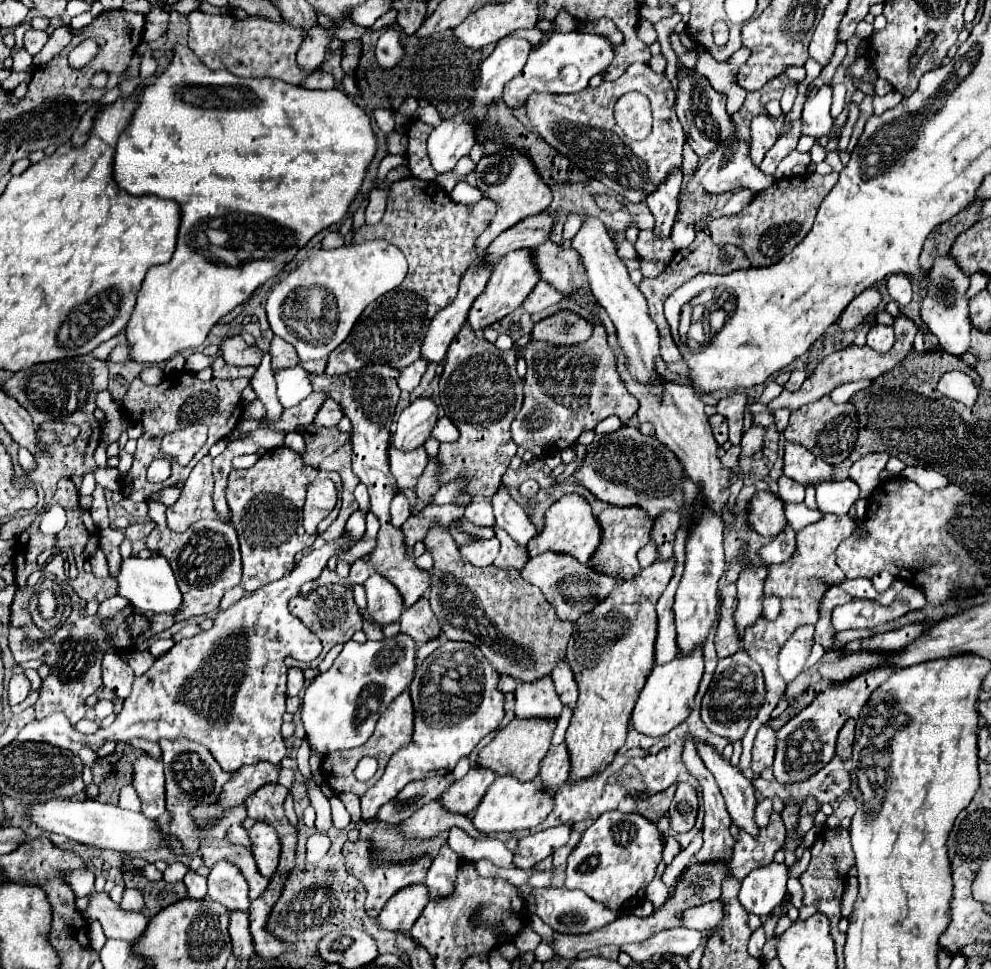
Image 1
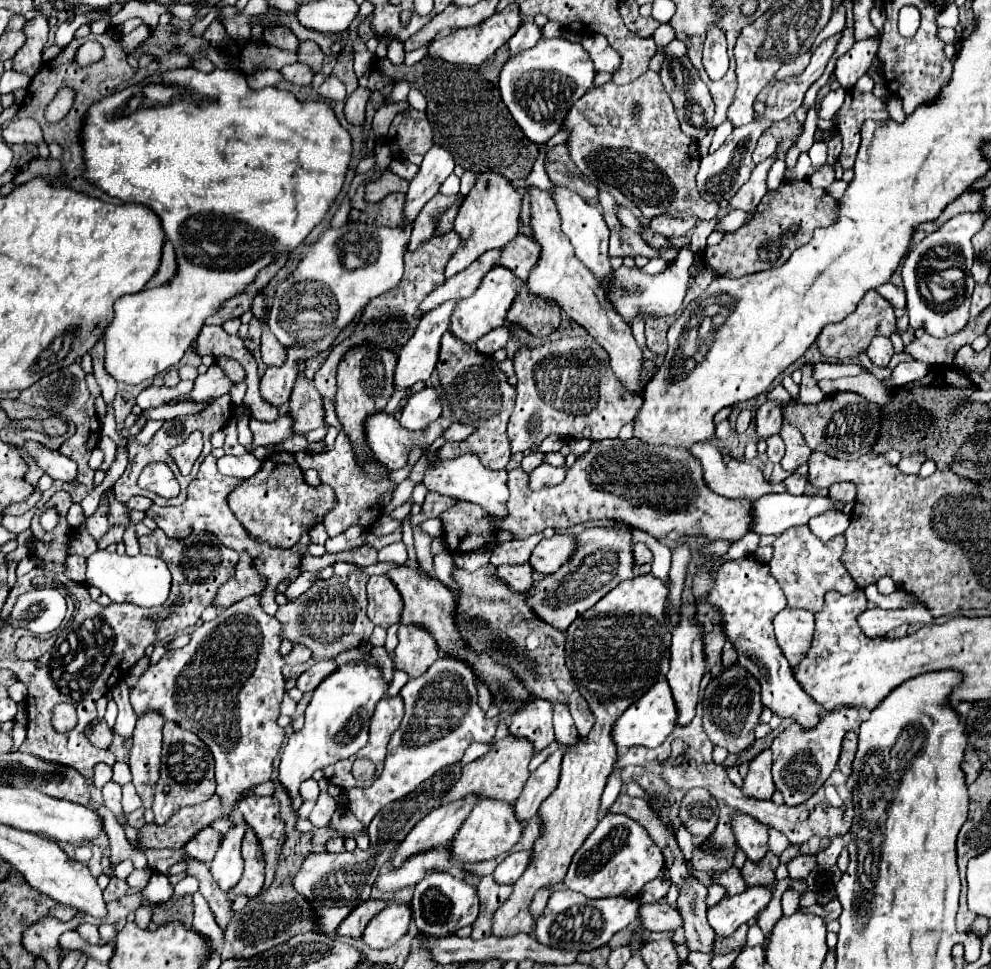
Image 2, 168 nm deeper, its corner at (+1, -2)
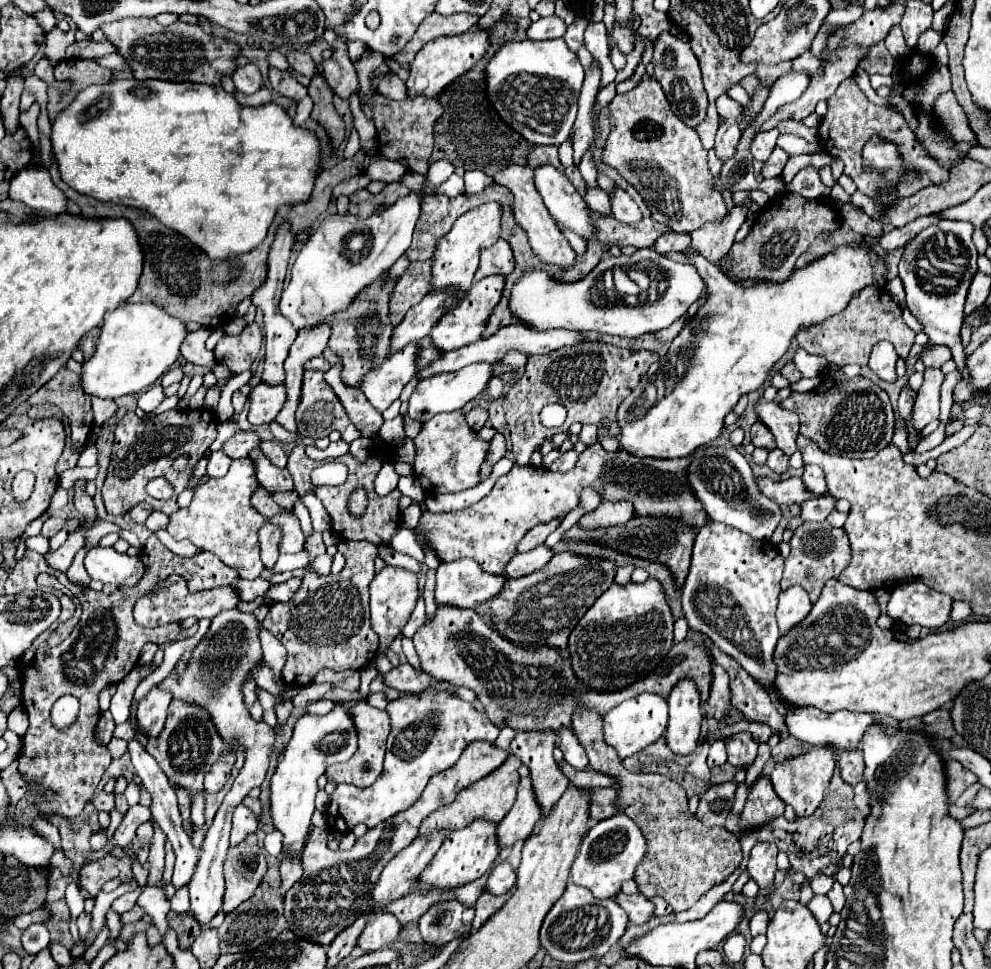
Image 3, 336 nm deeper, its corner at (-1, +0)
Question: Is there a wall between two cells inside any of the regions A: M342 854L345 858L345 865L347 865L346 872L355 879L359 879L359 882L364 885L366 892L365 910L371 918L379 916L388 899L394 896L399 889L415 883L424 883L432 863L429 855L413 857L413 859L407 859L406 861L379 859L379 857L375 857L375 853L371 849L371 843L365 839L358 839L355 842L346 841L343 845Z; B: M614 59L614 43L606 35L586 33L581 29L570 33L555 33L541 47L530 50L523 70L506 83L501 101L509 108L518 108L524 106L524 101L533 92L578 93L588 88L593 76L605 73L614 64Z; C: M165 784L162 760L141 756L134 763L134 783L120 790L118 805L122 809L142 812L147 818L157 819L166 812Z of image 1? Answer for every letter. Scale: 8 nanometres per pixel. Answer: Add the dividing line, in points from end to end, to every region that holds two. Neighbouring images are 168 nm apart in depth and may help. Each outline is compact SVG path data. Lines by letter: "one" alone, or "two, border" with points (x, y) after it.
A: one
B: one
C: two, border (133, 784), (132, 786), (140, 800), (142, 811)

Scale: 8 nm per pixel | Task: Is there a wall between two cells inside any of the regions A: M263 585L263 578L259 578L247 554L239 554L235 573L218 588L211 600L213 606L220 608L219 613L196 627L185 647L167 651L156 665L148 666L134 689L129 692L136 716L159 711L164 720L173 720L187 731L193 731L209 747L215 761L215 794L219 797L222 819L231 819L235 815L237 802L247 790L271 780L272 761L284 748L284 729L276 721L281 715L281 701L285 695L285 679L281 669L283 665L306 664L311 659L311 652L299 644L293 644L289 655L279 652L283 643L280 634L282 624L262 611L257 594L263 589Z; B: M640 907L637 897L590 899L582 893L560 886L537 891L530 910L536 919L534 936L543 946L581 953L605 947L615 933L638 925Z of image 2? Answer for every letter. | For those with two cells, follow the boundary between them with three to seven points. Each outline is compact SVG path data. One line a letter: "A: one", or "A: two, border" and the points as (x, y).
A: two, border (256, 595), (251, 594), (237, 600), (226, 608), (220, 609)
B: two, border (554, 889), (549, 894), (545, 906), (535, 918)

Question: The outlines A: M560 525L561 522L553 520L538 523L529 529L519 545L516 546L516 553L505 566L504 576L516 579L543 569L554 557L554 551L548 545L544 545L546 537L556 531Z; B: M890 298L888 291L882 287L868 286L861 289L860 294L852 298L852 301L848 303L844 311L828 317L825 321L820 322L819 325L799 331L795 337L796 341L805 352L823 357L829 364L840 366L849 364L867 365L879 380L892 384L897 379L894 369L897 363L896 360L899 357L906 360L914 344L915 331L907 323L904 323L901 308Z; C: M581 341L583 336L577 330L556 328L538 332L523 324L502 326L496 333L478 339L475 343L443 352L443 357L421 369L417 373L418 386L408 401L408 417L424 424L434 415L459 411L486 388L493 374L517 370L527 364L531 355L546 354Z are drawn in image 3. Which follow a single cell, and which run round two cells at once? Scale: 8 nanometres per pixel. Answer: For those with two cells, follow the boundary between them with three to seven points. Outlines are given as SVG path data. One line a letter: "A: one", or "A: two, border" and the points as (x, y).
A: two, border (543, 544), (524, 552), (516, 552)
B: two, border (899, 356), (891, 344), (883, 339), (869, 352), (867, 364)
C: two, border (528, 356), (514, 349), (494, 364), (475, 362), (457, 371), (438, 372), (419, 380)

